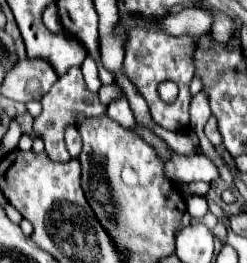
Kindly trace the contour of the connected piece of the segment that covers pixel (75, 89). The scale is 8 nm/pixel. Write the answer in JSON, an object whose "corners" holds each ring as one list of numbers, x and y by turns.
{"corners":[[73,66,73,68,69,68,69,72,59,76,59,80,53,84,53,88,41,99,41,106,42,112,33,122,33,134,43,140,47,156,55,162,67,162,69,154,67,154,67,148,65,148,64,132,67,126,77,124,79,114,85,114,87,118,99,118,101,114,107,112,107,106,101,104,97,92,91,92,85,86,85,80,83,80,79,66]]}

